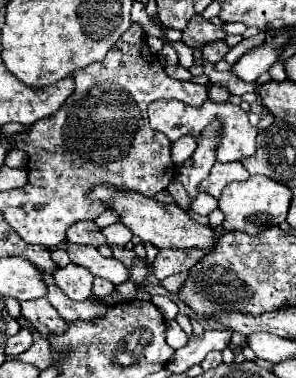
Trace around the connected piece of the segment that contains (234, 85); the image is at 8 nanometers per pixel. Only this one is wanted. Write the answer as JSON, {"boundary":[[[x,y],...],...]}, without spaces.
{"boundary":[[[203,62],[204,73],[209,77],[212,83],[218,83],[226,87],[232,94],[242,96],[245,93],[257,93],[258,84],[245,83],[238,79],[230,71],[217,71],[213,63]]]}

